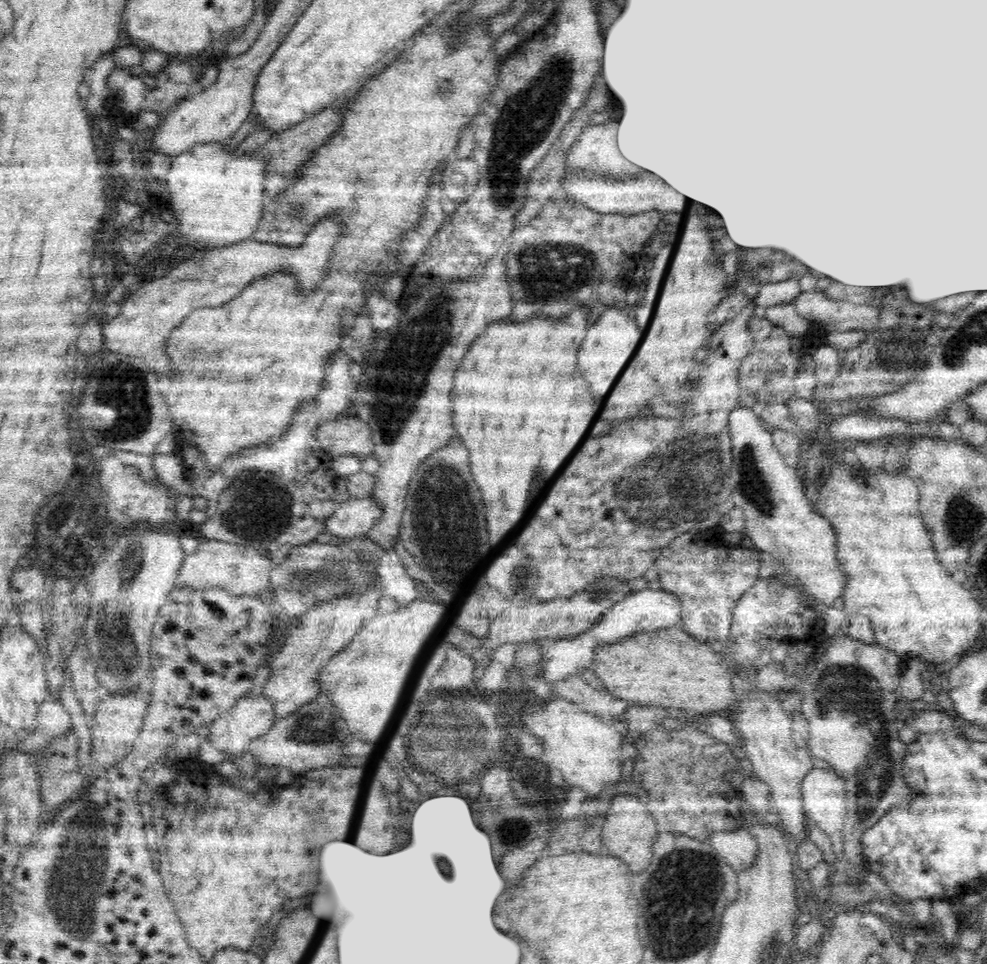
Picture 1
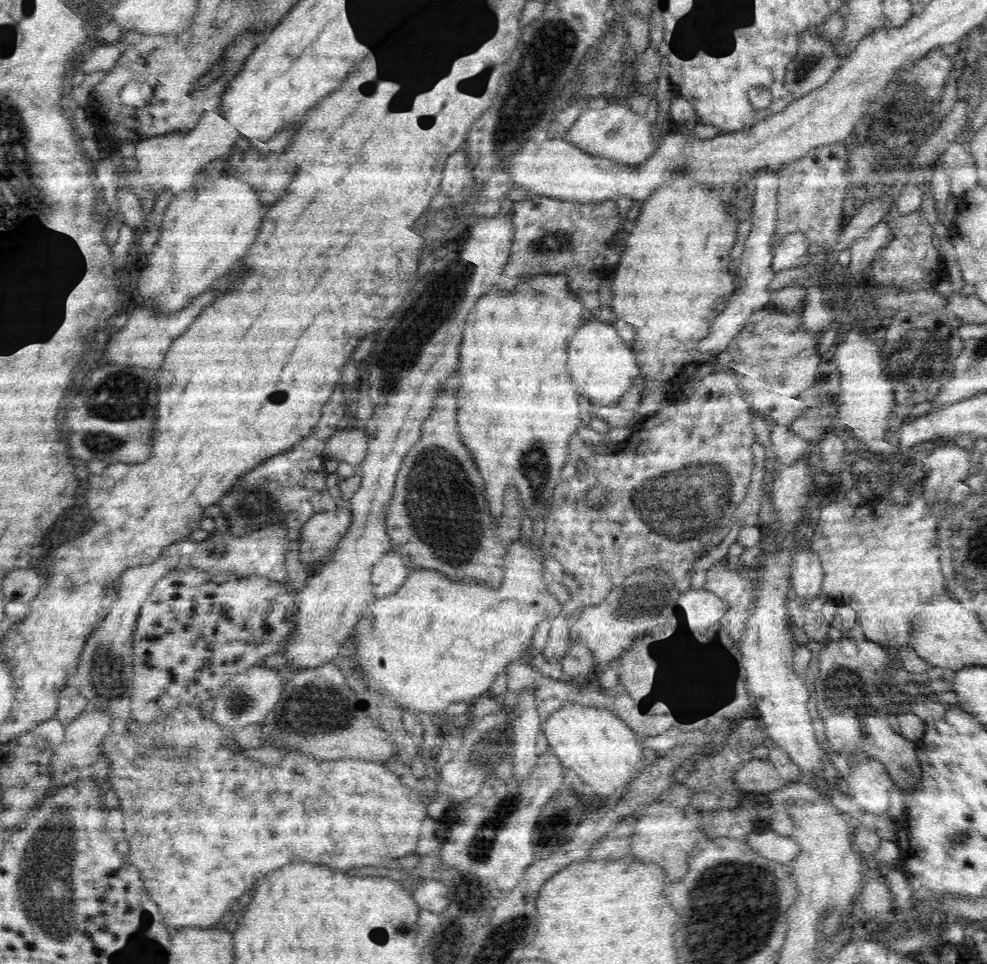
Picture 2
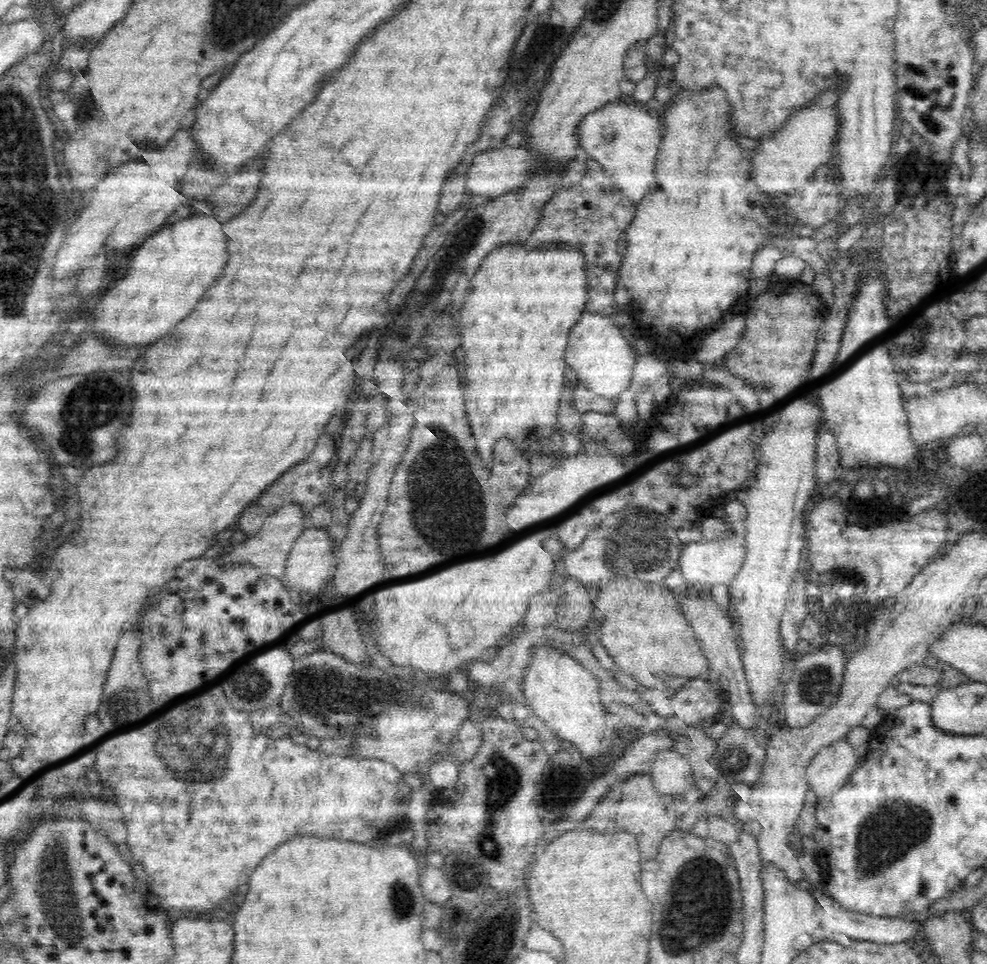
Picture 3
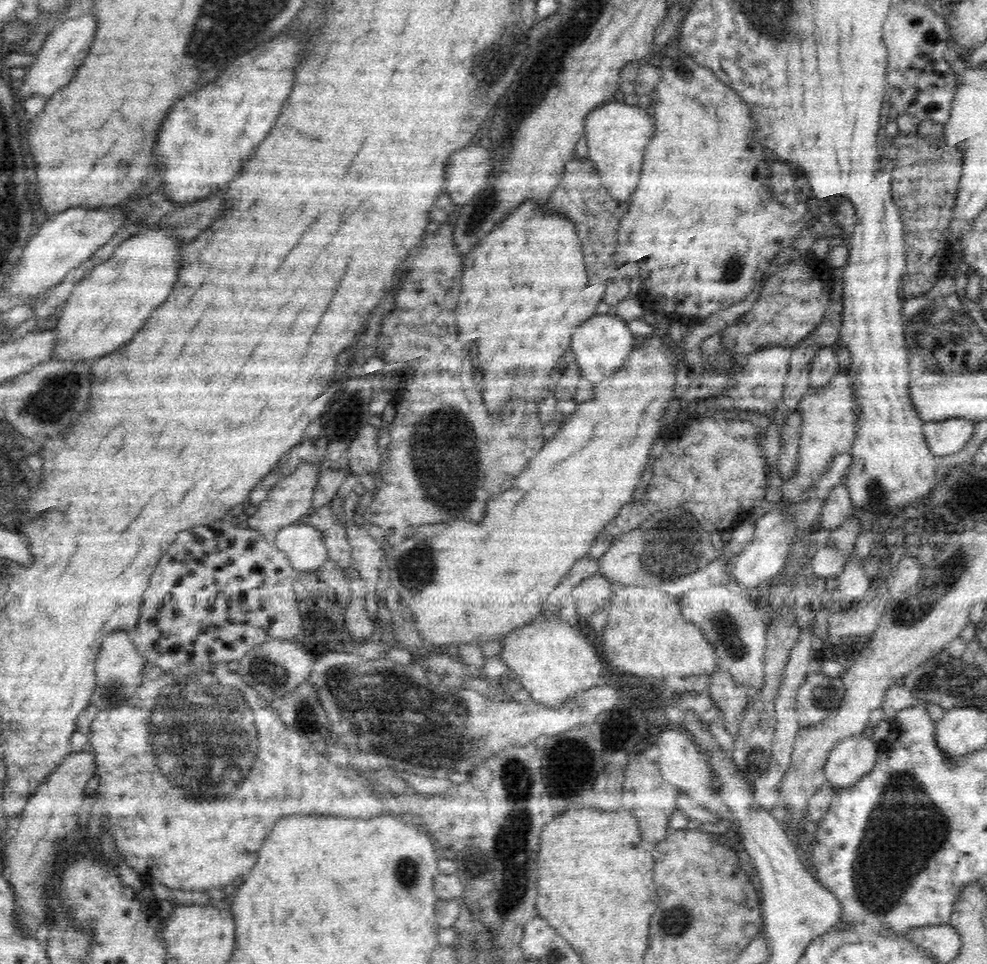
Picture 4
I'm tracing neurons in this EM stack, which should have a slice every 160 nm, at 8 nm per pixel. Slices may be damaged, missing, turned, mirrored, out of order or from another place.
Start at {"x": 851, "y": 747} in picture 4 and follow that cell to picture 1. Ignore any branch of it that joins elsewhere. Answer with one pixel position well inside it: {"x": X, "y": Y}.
{"x": 825, "y": 793}

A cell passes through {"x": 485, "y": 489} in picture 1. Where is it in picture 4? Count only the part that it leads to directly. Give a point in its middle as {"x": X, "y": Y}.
{"x": 528, "y": 282}

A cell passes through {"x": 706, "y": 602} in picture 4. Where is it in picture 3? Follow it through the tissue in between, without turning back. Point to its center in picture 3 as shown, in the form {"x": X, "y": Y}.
{"x": 718, "y": 634}

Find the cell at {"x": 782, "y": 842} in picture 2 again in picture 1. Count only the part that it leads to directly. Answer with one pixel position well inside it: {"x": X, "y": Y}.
{"x": 739, "y": 848}

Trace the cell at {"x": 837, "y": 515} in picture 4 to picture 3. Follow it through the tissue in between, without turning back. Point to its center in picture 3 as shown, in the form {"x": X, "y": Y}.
{"x": 827, "y": 457}

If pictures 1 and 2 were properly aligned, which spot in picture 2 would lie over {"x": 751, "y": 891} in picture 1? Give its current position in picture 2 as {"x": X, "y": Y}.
{"x": 809, "y": 900}

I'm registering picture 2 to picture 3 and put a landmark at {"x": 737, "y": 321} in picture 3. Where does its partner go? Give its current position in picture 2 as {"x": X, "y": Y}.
{"x": 728, "y": 316}

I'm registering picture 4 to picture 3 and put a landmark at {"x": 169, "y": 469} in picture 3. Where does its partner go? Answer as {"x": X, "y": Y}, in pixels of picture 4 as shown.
{"x": 149, "y": 456}

